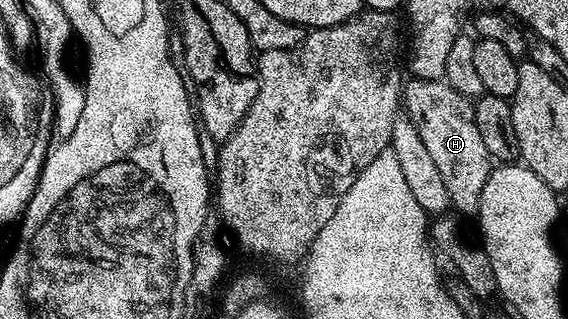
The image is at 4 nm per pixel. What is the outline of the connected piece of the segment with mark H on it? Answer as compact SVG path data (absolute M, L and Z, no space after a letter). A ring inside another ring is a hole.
M412 77L402 85L402 109L414 127L418 127L422 144L430 150L430 156L434 158L438 172L446 182L451 208L457 209L457 214L479 214L482 189L492 174L494 161L488 155L486 143L482 143L478 123L474 123L473 98L454 91L454 87L450 87L443 79L435 81Z

